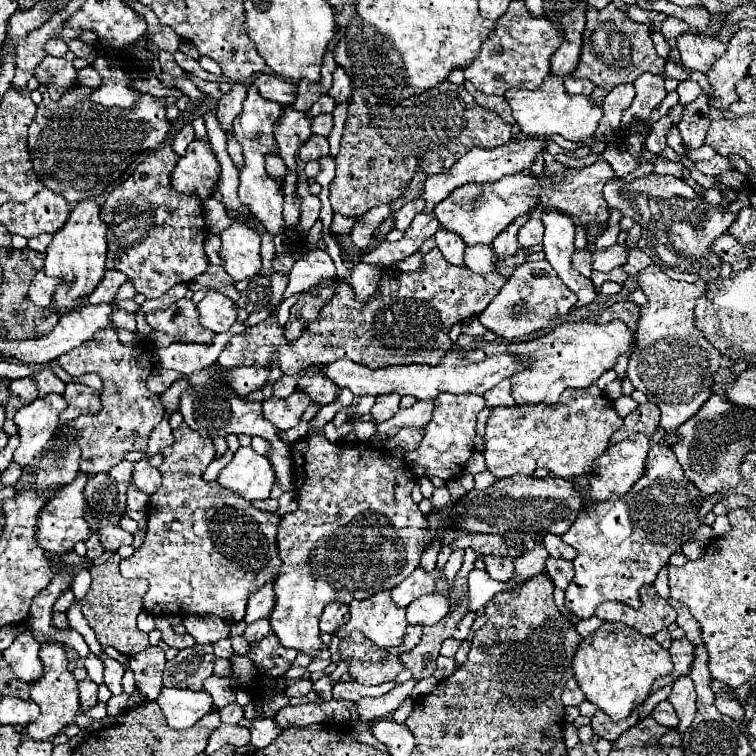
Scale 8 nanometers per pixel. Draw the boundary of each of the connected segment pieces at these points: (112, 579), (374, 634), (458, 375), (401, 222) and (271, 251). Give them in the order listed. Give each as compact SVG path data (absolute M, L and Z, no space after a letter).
M114 553L106 563L90 567L92 585L82 601L82 615L86 617L86 621L90 621L90 627L94 629L100 645L110 645L122 655L136 655L150 645L148 633L142 633L136 627L136 617L142 611L142 597L148 589L148 581L122 577L118 565L120 555Z
M380 591L364 601L350 603L350 619L336 631L346 637L350 631L360 629L372 643L388 649L400 645L406 633L406 609L394 605L390 591Z
M448 351L438 365L404 365L404 367L392 367L392 369L368 369L364 365L356 365L348 359L338 359L330 365L322 365L320 375L332 377L336 385L348 387L356 397L358 395L384 395L384 393L398 393L398 395L412 395L416 399L434 401L440 393L476 393L484 395L488 389L498 385L502 379L510 377L512 369L520 365L520 361L512 361L512 357L500 355L490 357L488 361L476 363L476 365L460 365L460 357L464 357L464 351Z
M416 199L416 201L410 201L410 203L406 203L398 213L394 213L394 221L396 221L396 229L400 229L400 231L406 231L408 229L408 225L412 223L412 219L416 217L416 215L420 215L422 211L424 211L424 207L426 207L426 203L422 201L422 199Z
M260 231L260 237L262 237L262 271L264 271L264 275L270 275L272 259L276 257L274 235L270 235L268 231Z

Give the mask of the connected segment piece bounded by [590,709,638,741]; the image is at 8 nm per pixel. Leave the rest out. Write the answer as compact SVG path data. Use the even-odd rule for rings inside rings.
M636 709L636 713L632 713L632 717L626 717L624 721L618 721L618 723L608 721L608 715L598 711L596 715L592 715L590 727L592 727L594 735L598 735L598 737L602 737L606 741L616 741L622 735L622 731L626 731L628 727L632 727L636 723L638 723L638 709Z

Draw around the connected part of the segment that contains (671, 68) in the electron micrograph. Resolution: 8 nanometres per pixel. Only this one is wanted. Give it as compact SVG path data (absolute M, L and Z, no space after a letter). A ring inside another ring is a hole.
M667 61L664 73L662 73L660 77L662 77L662 79L677 79L681 82L689 77L689 72L683 64L675 64Z

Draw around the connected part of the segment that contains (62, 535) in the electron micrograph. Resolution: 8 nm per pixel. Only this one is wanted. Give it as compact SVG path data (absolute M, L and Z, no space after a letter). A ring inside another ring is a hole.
M78 475L70 485L62 487L62 491L52 501L48 501L46 507L40 513L34 537L36 537L38 547L44 553L50 553L50 555L46 555L48 559L62 557L62 555L70 553L78 541L86 541L90 537L90 533L92 533L88 523L82 517L82 513L86 511L86 501L84 501L84 485L86 485L86 481L88 481L86 475Z

